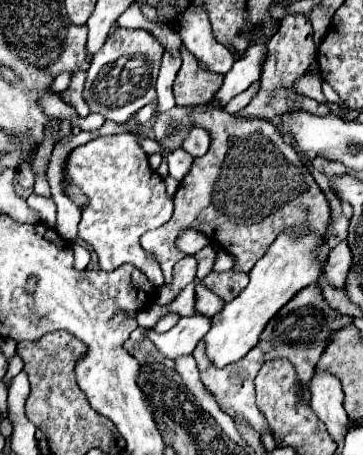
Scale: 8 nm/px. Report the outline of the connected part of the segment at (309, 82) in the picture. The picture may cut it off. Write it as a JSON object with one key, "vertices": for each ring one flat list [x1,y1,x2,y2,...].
{"vertices":[[312,72,306,73,304,77,301,77,295,83,297,93,306,95,307,97,318,101,318,103,326,104,327,101,322,92,321,85,321,76]]}

